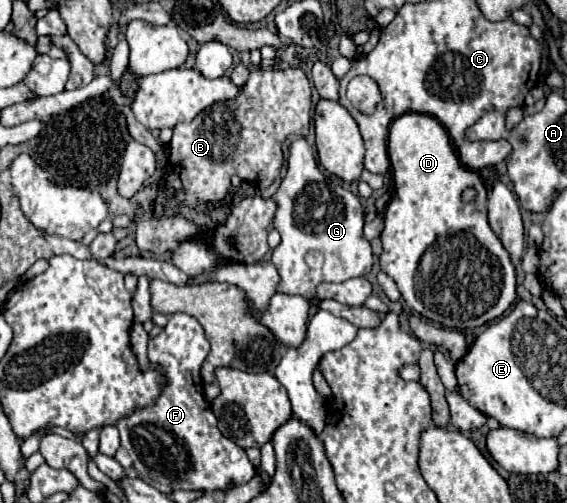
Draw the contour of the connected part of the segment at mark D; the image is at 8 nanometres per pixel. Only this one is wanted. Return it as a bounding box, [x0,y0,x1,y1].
[381,112,517,330]

